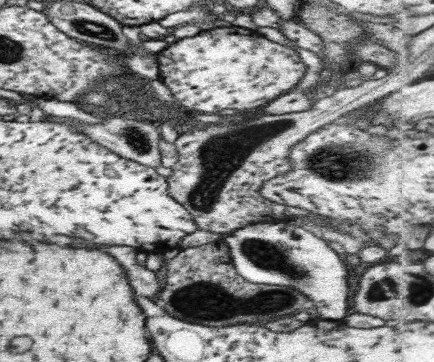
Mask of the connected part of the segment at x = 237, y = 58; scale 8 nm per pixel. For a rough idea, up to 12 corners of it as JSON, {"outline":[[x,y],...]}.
{"outline":[[227,25],[155,54],[181,109],[239,113],[305,73],[293,48]]}

